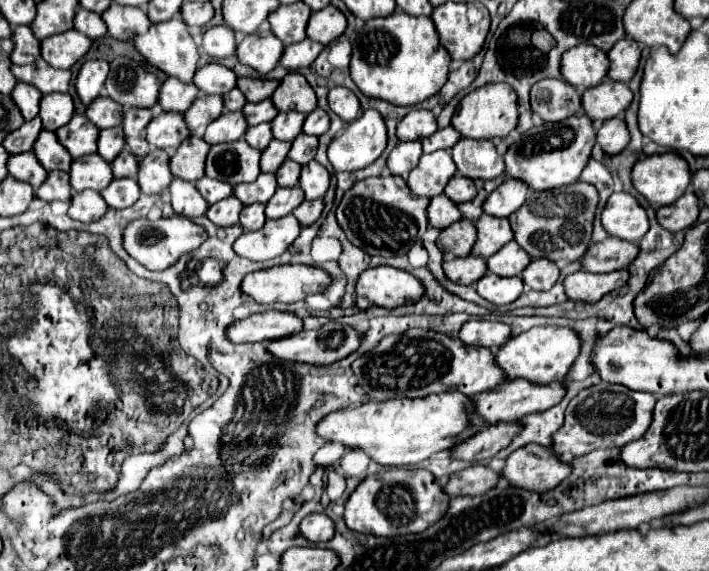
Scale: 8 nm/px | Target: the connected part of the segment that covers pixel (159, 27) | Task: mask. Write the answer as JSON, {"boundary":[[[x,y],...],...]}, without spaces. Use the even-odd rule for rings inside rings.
{"boundary":[[[174,16],[172,20],[168,22],[158,22],[158,24],[152,24],[150,30],[142,36],[134,36],[132,38],[134,42],[134,48],[146,58],[148,64],[156,66],[158,70],[162,70],[164,74],[168,76],[174,76],[178,80],[182,80],[184,84],[192,82],[192,76],[196,72],[196,64],[198,64],[198,46],[194,44],[192,36],[188,34],[188,28],[186,24],[180,20],[180,16]]]}

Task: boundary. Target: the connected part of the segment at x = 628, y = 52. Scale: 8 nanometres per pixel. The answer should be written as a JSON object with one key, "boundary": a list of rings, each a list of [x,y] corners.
{"boundary":[[[618,40],[608,52],[610,68],[608,68],[608,78],[616,82],[630,82],[634,76],[638,62],[640,62],[640,48],[634,40]]]}

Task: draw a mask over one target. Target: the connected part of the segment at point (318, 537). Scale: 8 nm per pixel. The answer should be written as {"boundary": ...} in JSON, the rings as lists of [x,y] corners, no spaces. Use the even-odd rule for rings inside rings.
{"boundary":[[[310,514],[300,522],[300,532],[308,542],[326,542],[332,538],[334,524],[326,514]]]}

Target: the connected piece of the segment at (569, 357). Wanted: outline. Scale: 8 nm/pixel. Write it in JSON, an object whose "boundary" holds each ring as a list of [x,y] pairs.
{"boundary":[[[540,326],[540,328],[532,328],[528,332],[522,332],[514,338],[508,338],[508,342],[502,344],[496,350],[496,364],[502,368],[506,380],[526,378],[528,382],[534,382],[534,384],[552,384],[552,382],[564,380],[564,376],[568,374],[568,370],[570,370],[572,362],[576,360],[578,352],[580,352],[580,338],[578,338],[578,334],[574,334],[574,330],[554,328],[554,326]]]}

